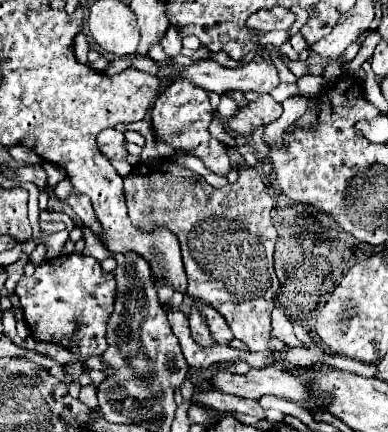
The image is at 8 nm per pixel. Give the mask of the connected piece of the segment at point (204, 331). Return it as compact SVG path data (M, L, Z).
M196 300L192 302L192 308L190 308L190 314L188 314L188 320L190 320L190 330L192 330L192 338L200 344L200 346L212 346L214 340L210 338L210 330L208 330L208 324L206 324L206 318L202 318L198 306L196 306Z

